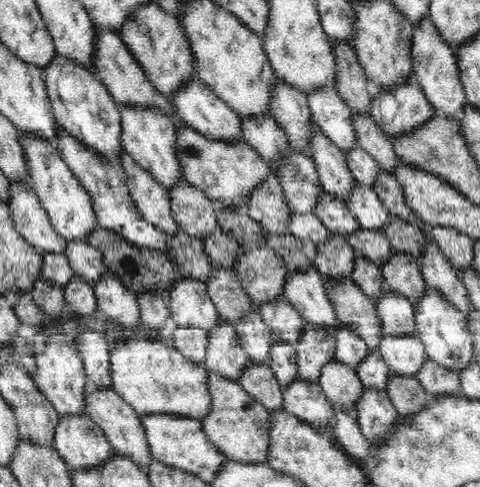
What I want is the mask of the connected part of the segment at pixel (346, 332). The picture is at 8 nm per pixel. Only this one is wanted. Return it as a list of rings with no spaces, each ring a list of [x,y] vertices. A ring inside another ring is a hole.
[[[339,323],[336,339],[336,359],[345,366],[356,370],[370,353],[369,346],[351,328]]]

